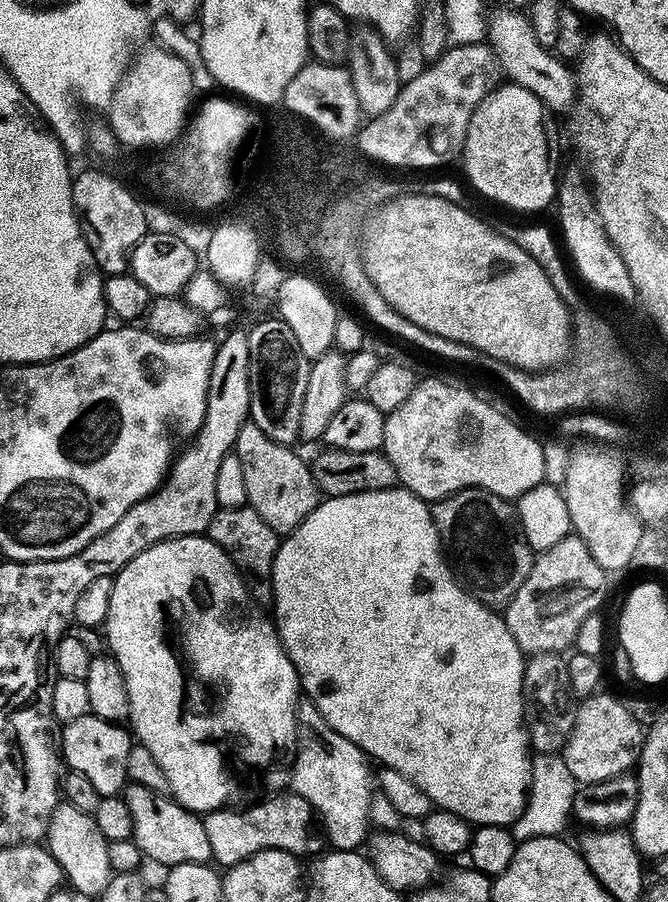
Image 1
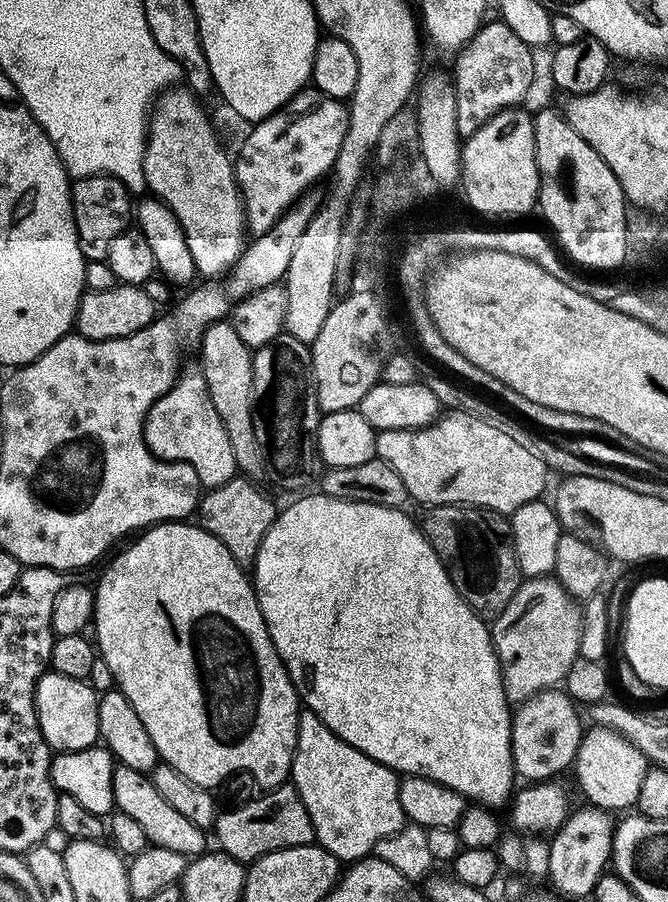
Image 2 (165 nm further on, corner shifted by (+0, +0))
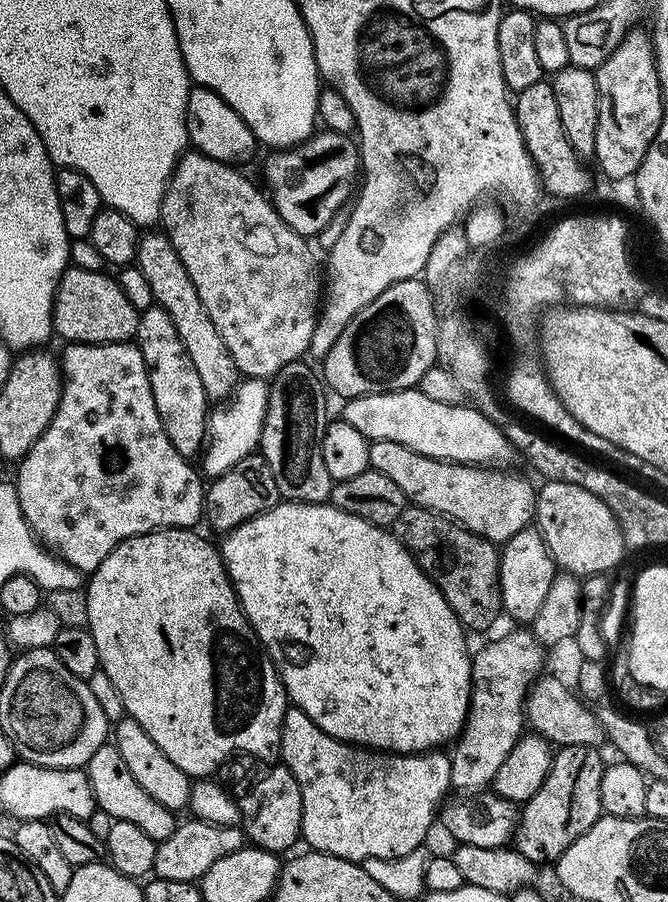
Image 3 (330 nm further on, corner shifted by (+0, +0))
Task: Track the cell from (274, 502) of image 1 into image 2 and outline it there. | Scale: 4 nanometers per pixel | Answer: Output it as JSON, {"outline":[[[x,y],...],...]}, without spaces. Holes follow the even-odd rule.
{"outline":[[[225,318],[222,320],[215,320],[204,329],[204,333],[200,335],[198,351],[200,351],[198,367],[206,378],[206,386],[208,387],[208,393],[210,394],[210,402],[214,402],[214,410],[218,410],[218,418],[222,418],[222,426],[226,426],[226,438],[230,438],[230,446],[234,446],[234,462],[236,463],[237,469],[239,469],[241,473],[247,474],[249,477],[256,478],[256,475],[260,472],[260,464],[262,468],[262,445],[260,441],[256,439],[256,415],[252,413],[254,410],[254,370],[252,369],[253,349],[248,348],[246,342],[242,342],[242,338],[238,338],[238,330],[234,330],[231,319]]]}

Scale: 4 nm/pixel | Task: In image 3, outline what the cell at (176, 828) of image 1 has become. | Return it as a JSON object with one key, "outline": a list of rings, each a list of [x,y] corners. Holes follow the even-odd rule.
{"outline":[[[106,742],[98,746],[98,750],[94,750],[88,760],[86,771],[90,786],[94,790],[96,807],[101,813],[105,812],[112,820],[134,822],[138,830],[146,830],[146,834],[150,834],[150,838],[157,842],[169,839],[174,834],[178,825],[177,813],[154,802],[154,798],[150,798],[150,794],[146,794],[142,786],[138,786],[134,774],[130,774],[130,769],[126,767],[122,754],[118,754],[115,743]]]}

